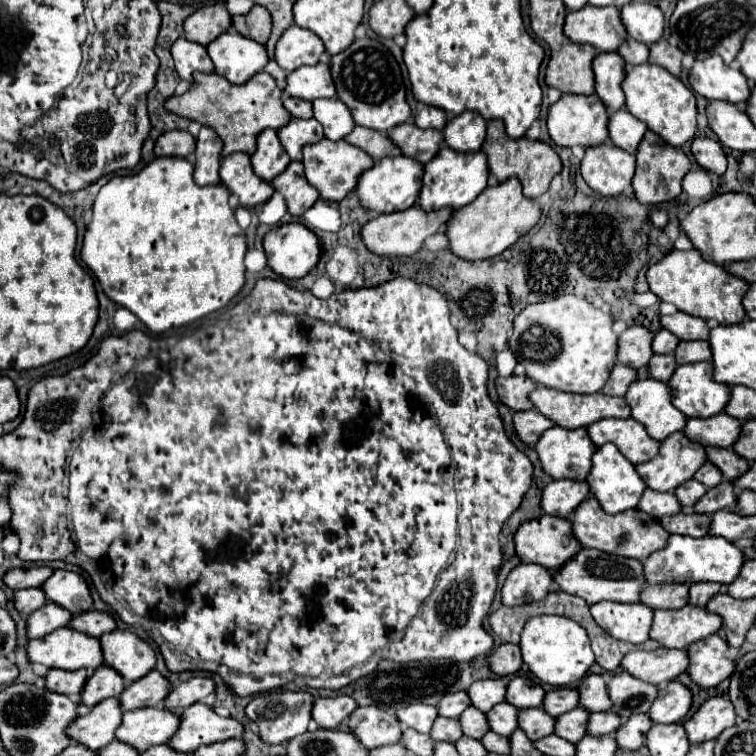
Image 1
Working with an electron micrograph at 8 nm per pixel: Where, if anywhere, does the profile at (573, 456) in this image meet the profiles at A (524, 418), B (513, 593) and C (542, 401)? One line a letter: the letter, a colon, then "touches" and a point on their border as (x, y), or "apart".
A: touches (542, 433)
B: apart
C: touches (569, 428)

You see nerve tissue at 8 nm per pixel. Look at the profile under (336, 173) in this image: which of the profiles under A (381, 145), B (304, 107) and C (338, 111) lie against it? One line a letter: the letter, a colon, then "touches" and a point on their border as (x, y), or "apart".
A: touches (360, 149)
B: apart
C: touches (333, 140)

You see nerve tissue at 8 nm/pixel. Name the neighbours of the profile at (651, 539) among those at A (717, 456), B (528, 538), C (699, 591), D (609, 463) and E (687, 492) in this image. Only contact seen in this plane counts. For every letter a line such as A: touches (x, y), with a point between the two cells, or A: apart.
A: apart
B: touches (573, 534)
C: apart
D: touches (608, 512)
E: apart

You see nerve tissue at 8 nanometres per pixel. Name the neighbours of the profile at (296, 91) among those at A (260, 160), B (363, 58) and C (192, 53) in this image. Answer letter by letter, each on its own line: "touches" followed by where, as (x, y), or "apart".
A: apart
B: touches (332, 79)
C: apart

